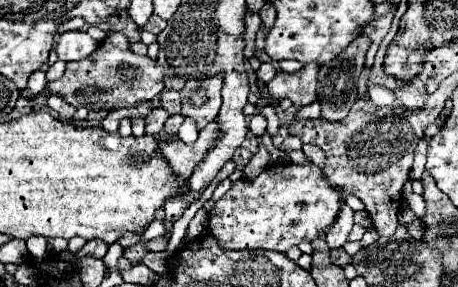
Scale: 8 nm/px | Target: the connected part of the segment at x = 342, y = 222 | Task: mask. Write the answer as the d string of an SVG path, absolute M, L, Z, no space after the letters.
M342 199L342 209L334 221L334 225L328 227L326 231L326 241L328 241L328 247L330 249L336 249L336 247L342 247L346 241L348 241L348 233L354 225L354 211L346 205L346 201Z

